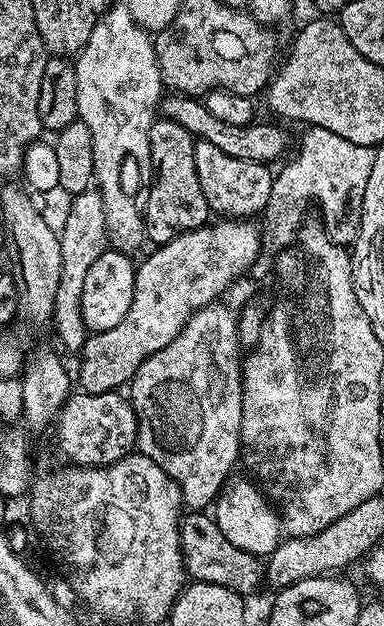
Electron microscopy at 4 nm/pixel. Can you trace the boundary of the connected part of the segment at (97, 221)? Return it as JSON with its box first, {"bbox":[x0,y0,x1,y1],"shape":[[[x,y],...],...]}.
{"bbox":[51,189,109,353],"shape":[[[90,189],[81,192],[70,200],[67,216],[63,219],[63,227],[59,231],[61,241],[61,281],[57,281],[57,297],[53,301],[51,319],[55,323],[55,335],[63,342],[63,347],[72,353],[83,349],[87,340],[88,329],[81,317],[81,288],[85,285],[85,277],[89,269],[101,253],[109,249],[109,236],[105,225],[105,205],[98,190]]]}

